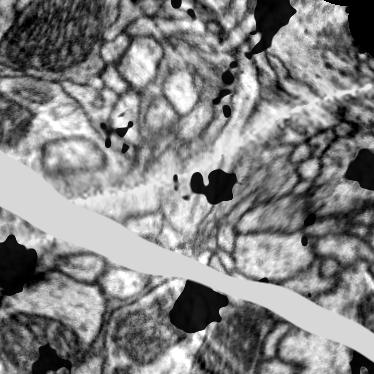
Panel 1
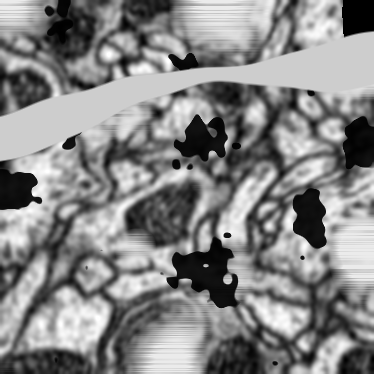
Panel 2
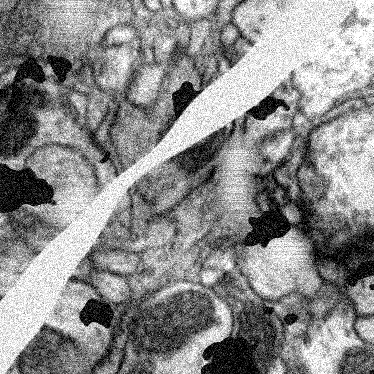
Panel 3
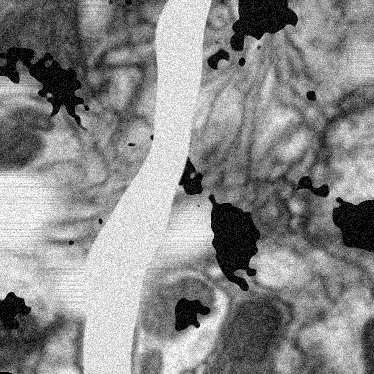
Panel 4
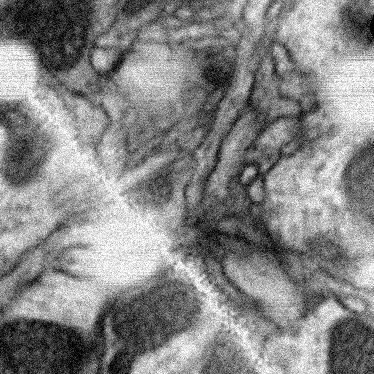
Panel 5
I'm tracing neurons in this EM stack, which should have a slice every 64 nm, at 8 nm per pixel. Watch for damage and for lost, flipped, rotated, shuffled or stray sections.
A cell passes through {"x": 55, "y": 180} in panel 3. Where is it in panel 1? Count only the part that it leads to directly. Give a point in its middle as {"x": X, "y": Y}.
{"x": 76, "y": 152}

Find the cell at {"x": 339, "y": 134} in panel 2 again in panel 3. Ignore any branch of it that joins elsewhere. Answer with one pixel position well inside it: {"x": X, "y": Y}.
{"x": 284, "y": 94}

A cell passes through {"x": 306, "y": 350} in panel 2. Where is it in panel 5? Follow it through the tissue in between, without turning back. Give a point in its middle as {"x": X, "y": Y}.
{"x": 295, "y": 311}

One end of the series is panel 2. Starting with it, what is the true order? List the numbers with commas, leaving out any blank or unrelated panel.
2, 5, 1, 4, 3

